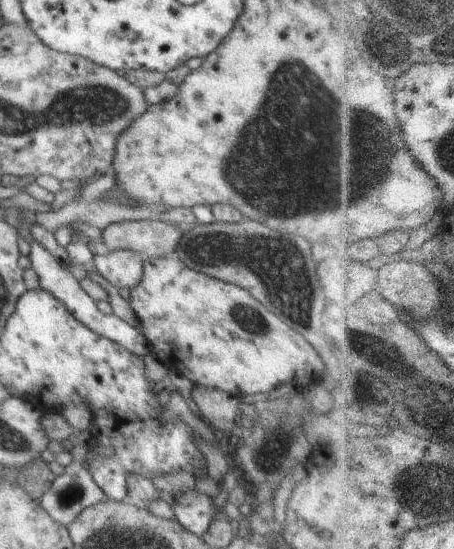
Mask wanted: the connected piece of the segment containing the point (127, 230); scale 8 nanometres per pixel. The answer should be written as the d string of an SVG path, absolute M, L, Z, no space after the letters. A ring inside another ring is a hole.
M166 218L120 221L102 229L101 241L109 250L138 252L144 257L173 255L181 231Z

